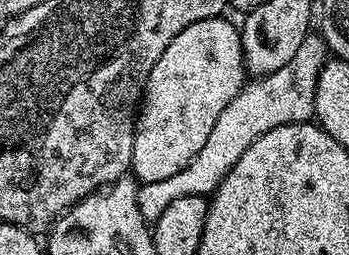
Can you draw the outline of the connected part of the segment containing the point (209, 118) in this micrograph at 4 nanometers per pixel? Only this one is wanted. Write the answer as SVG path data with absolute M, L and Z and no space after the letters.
M226 16L188 24L156 60L146 81L140 113L134 123L132 174L139 183L168 180L204 147L216 116L232 104L248 81L242 58L242 36Z

